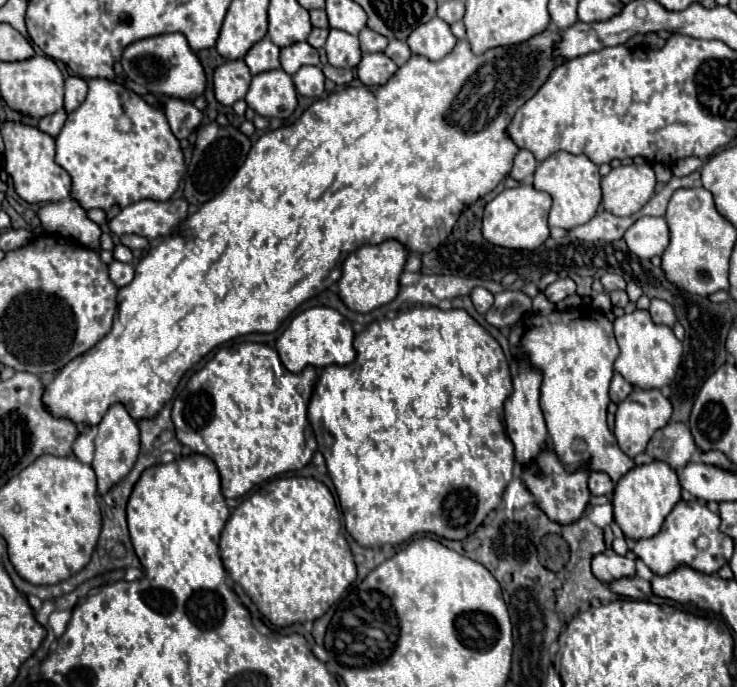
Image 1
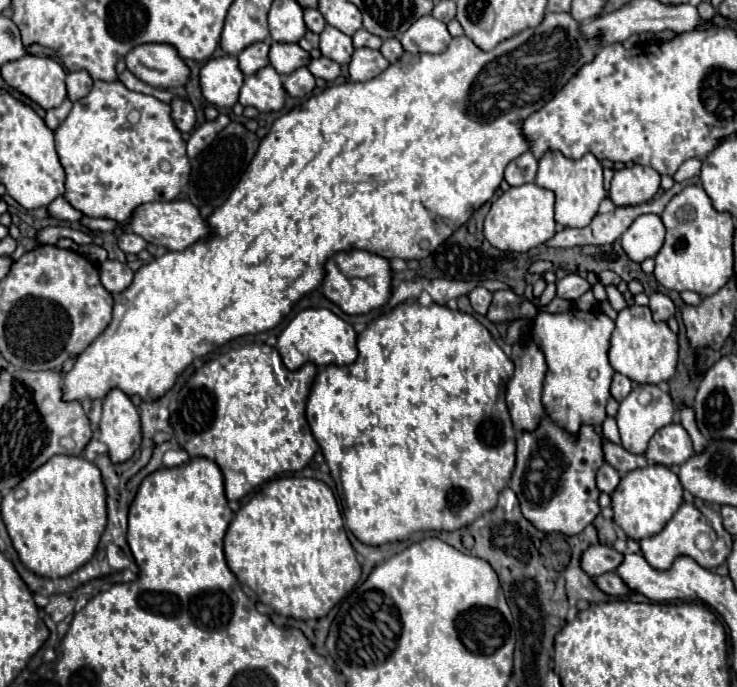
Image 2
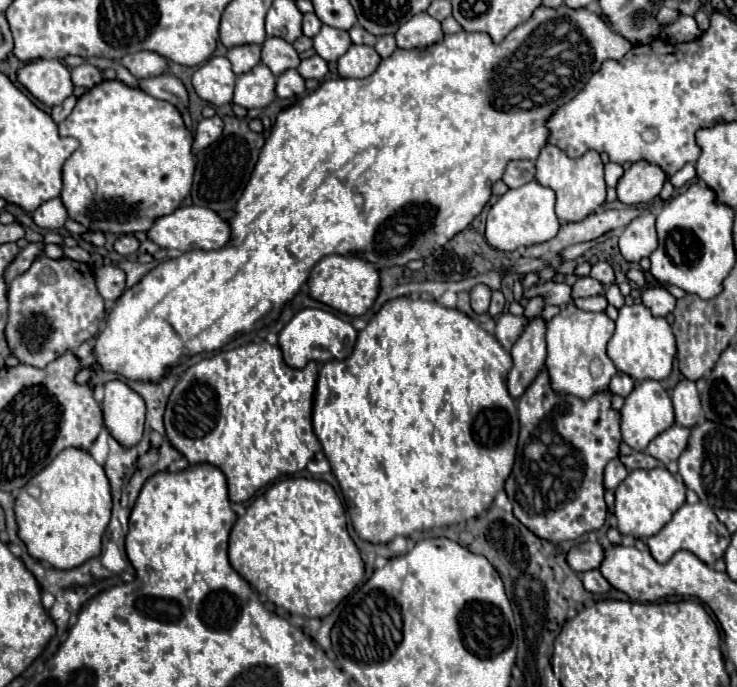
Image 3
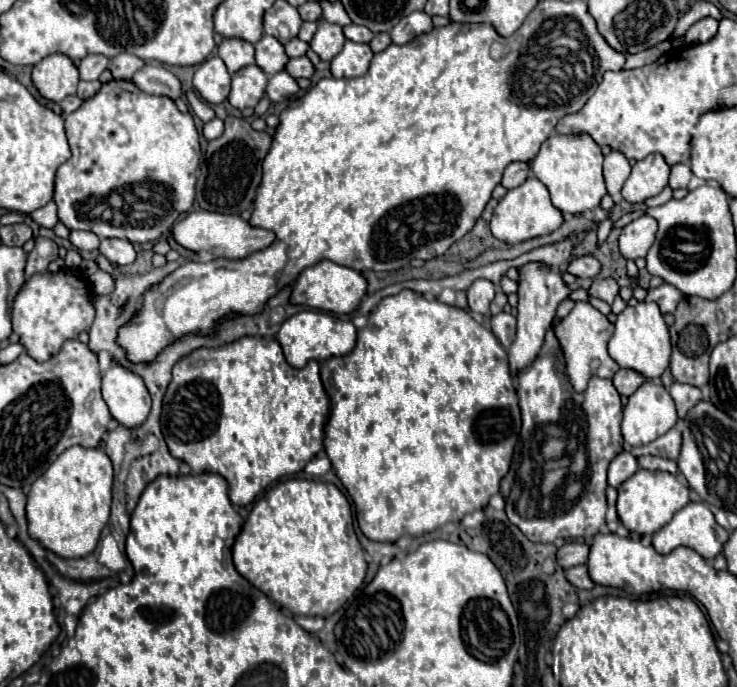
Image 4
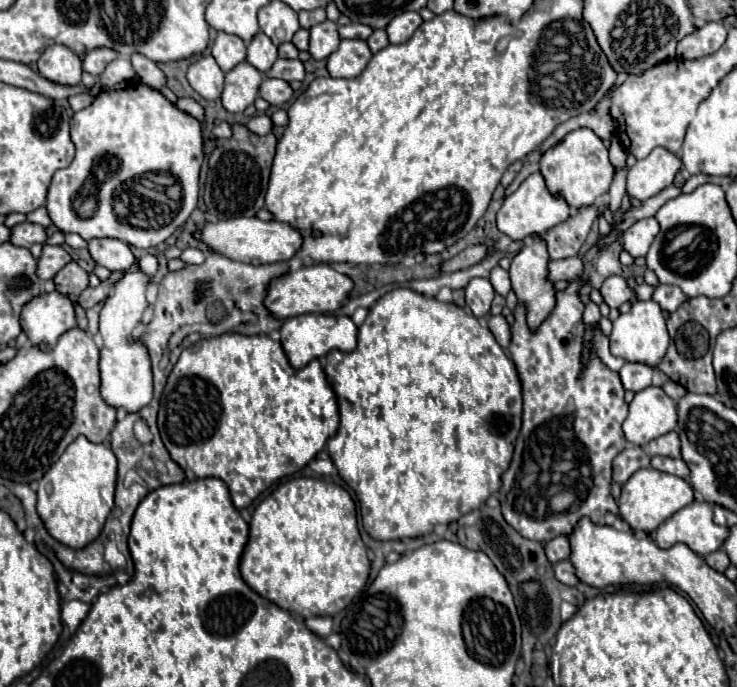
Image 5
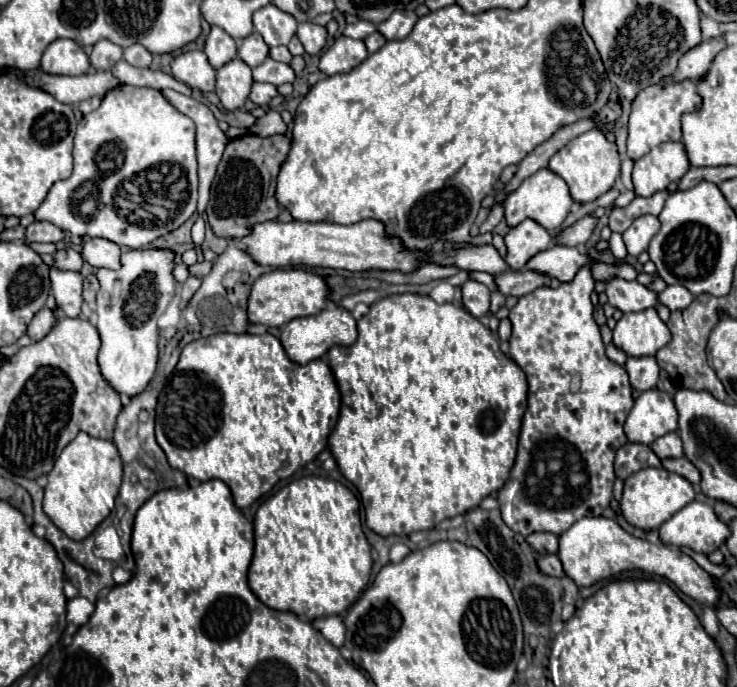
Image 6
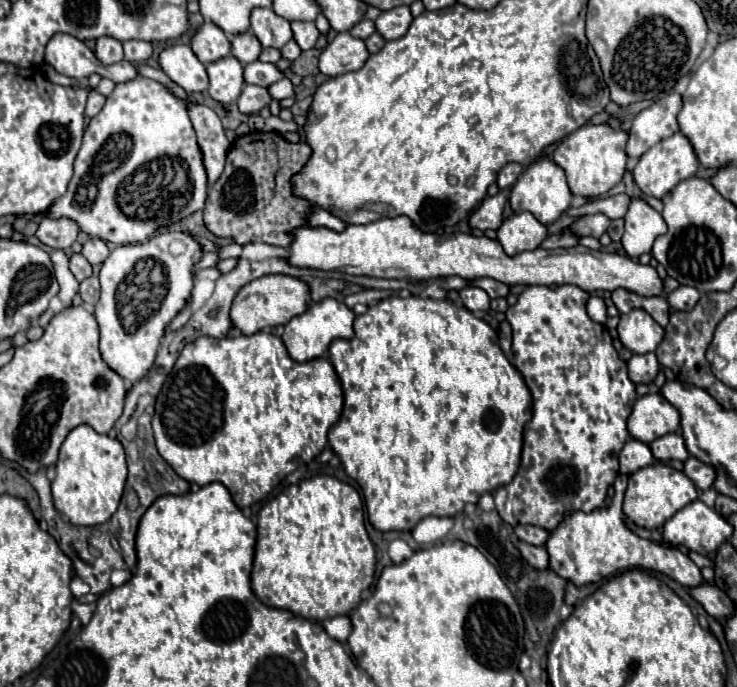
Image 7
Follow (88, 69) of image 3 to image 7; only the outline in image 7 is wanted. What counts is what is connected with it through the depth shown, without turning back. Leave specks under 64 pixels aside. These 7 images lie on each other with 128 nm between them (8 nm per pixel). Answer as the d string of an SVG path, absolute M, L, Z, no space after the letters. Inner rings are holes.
M110 36L98 38L96 40L96 56L102 64L116 64L124 60L124 52L122 52L122 42Z

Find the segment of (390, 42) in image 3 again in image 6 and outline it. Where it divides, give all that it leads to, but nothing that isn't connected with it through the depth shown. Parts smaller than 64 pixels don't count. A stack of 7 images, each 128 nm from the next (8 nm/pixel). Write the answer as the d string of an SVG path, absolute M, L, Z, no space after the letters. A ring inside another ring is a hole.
M374 32L372 36L368 36L366 40L364 40L364 44L366 44L366 48L368 48L368 52L372 54L372 52L376 52L378 48L382 48L384 44L386 44L386 38L380 34L380 32Z

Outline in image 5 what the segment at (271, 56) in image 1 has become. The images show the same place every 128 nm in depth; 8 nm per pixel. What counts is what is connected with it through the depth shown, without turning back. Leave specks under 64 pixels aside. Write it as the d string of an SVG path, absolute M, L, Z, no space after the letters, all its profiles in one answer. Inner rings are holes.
M218 32L214 44L212 44L212 56L218 62L222 72L232 70L236 64L244 62L246 58L246 44L232 34Z

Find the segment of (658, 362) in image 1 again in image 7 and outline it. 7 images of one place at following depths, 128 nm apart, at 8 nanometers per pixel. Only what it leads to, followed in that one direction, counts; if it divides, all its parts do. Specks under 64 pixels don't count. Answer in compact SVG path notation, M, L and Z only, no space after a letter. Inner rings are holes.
M638 308L620 316L618 336L628 350L632 350L634 354L644 354L652 352L660 344L664 330L646 310Z

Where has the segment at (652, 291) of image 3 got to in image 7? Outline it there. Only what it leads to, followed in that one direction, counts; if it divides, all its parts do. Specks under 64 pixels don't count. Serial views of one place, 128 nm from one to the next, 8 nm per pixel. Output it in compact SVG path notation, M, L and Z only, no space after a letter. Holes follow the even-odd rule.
M680 286L678 290L668 294L668 304L674 310L692 310L700 300L700 292L692 286Z

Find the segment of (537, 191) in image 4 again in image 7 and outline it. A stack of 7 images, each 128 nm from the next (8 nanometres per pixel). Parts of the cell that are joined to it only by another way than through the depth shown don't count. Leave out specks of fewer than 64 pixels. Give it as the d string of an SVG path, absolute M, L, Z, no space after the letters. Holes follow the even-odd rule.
M542 156L538 160L530 162L510 192L512 210L514 212L530 212L542 224L552 224L554 220L558 220L562 216L562 212L570 206L570 198L572 198L572 192L566 184L564 170L548 156Z

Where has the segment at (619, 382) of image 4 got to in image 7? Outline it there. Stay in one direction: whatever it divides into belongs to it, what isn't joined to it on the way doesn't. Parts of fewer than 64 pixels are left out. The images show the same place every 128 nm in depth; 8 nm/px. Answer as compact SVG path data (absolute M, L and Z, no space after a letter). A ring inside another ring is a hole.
M654 352L632 354L628 360L628 376L634 384L650 384L658 374L658 358Z

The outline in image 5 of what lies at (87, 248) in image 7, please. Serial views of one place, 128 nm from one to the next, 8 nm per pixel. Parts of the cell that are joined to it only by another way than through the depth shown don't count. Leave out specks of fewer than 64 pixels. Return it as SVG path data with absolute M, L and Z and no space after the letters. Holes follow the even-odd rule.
M112 238L90 240L88 252L98 266L104 266L108 270L126 270L136 260L128 244Z

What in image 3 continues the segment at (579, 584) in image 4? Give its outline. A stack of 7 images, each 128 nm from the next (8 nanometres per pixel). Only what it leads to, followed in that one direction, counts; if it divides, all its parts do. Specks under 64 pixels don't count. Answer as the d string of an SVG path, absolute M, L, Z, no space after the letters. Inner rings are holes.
M600 570L582 572L582 574L580 574L580 580L582 580L582 584L584 584L584 588L586 588L588 592L602 594L602 592L608 592L608 590L610 590L610 584L604 580L604 576L600 574Z

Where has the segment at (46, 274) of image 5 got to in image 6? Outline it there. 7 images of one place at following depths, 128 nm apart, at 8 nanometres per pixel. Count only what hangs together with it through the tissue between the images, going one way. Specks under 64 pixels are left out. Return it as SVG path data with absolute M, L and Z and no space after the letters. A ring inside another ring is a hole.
M64 248L64 250L56 252L54 258L56 258L56 268L60 268L60 270L72 270L72 272L82 272L84 258L74 248Z

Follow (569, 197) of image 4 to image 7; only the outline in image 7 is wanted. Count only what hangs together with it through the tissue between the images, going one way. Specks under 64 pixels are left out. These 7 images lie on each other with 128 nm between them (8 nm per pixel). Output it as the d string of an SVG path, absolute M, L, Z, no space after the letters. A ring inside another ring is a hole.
M584 124L570 136L566 136L554 150L552 160L566 172L568 186L572 194L594 198L606 194L612 186L616 186L622 176L626 174L626 142L628 142L628 130L612 128L610 124Z

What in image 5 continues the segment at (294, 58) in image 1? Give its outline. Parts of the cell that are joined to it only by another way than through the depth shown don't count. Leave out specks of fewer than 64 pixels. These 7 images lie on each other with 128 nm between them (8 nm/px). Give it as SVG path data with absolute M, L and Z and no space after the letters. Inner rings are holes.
M258 32L250 42L248 42L248 52L246 52L246 62L250 62L254 68L260 72L268 70L274 60L278 58L278 48L270 42L270 38L264 32Z

